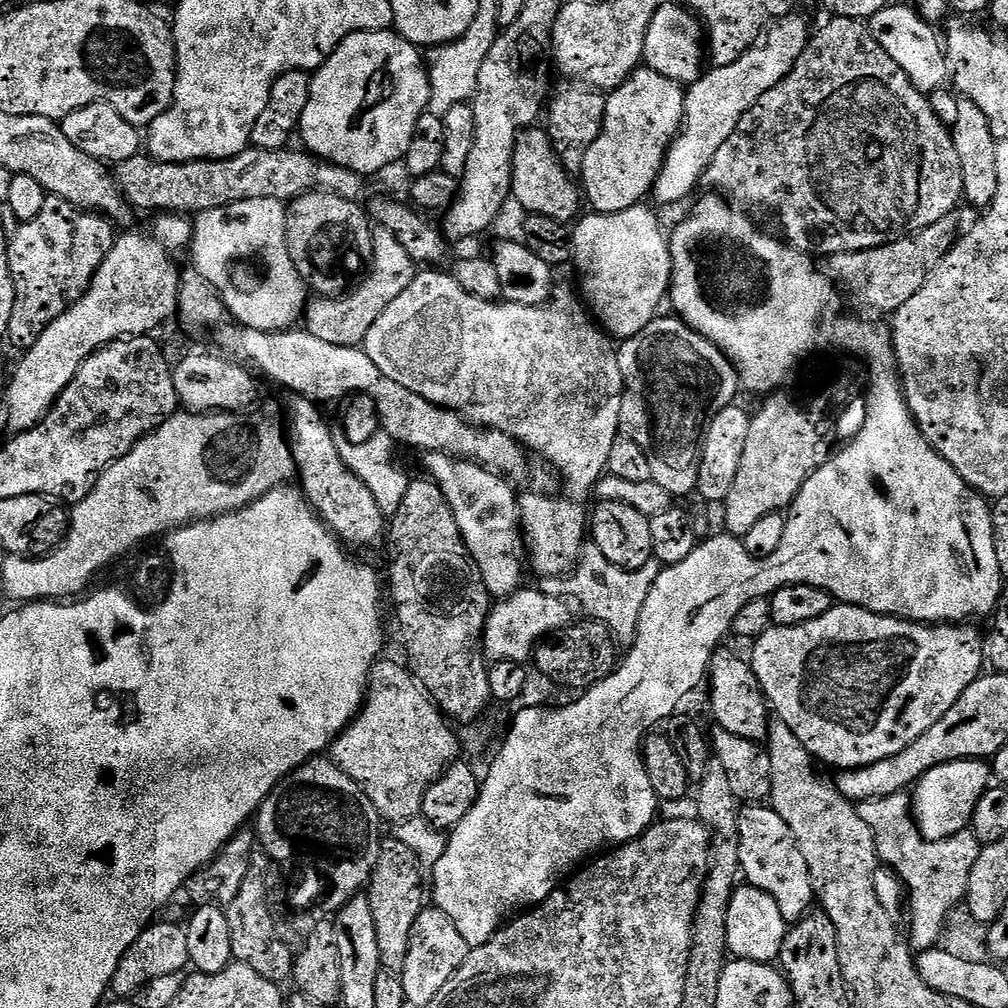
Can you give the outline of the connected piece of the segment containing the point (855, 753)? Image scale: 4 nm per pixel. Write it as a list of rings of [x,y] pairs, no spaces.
[[[837,603],[829,612],[822,614],[822,618],[814,618],[810,622],[802,622],[798,626],[768,628],[761,636],[757,636],[751,645],[753,648],[750,663],[758,682],[762,686],[771,711],[782,722],[786,722],[786,726],[790,726],[790,730],[794,730],[794,738],[798,738],[798,742],[802,742],[802,746],[812,757],[817,761],[822,760],[829,764],[832,770],[865,768],[874,762],[880,762],[902,750],[906,750],[906,746],[910,746],[918,738],[922,738],[922,734],[926,734],[926,730],[930,730],[930,726],[934,726],[934,722],[942,719],[946,710],[950,710],[950,706],[954,706],[954,702],[958,702],[962,690],[966,690],[966,686],[970,686],[976,681],[976,677],[981,675],[986,664],[984,636],[978,629],[971,628],[972,626],[968,622],[922,624],[899,616],[883,616],[877,612],[860,608],[856,604]]]

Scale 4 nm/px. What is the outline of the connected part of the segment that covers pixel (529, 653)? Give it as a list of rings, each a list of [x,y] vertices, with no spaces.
[[[521,586],[512,593],[497,599],[491,605],[488,620],[484,623],[484,654],[489,661],[509,660],[527,665],[533,659],[536,645],[573,623],[572,608],[563,596],[553,596],[547,590]]]

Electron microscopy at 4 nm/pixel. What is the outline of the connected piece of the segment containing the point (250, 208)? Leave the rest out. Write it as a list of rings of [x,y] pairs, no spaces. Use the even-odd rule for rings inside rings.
[[[250,198],[199,213],[192,226],[191,267],[218,290],[228,287],[232,292],[238,291],[240,284],[236,281],[236,263],[239,260],[260,260],[264,278],[236,296],[246,320],[244,322],[259,332],[291,329],[301,321],[310,299],[310,289],[294,266],[288,249],[287,217],[285,201]]]

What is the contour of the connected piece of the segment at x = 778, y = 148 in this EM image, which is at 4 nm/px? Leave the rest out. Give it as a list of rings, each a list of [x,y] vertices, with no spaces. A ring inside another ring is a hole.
[[[832,16],[829,21],[817,36],[815,33],[809,39],[792,71],[785,74],[773,88],[766,90],[766,94],[762,94],[758,102],[754,102],[754,106],[742,114],[738,126],[734,126],[734,134],[722,142],[722,150],[714,154],[712,164],[705,170],[702,180],[705,185],[708,183],[712,187],[709,189],[731,198],[737,205],[765,204],[768,208],[780,208],[780,228],[784,231],[782,236],[787,243],[793,248],[811,250],[813,253],[825,252],[825,257],[831,258],[839,256],[841,252],[861,252],[889,244],[929,228],[931,224],[937,224],[943,216],[953,215],[957,211],[956,203],[961,203],[964,183],[958,150],[954,150],[949,125],[936,117],[931,99],[920,91],[917,81],[908,77],[907,67],[901,61],[899,64],[889,49],[878,46],[865,21],[838,16]]]

